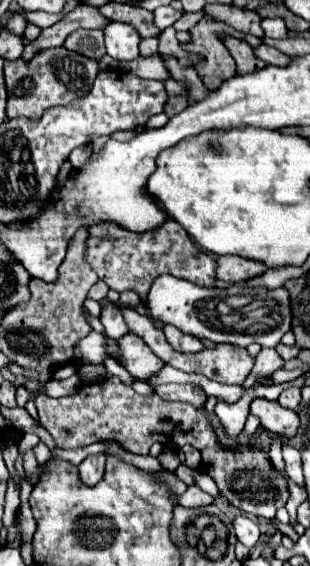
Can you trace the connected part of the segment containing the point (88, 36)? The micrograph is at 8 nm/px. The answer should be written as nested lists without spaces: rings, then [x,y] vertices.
[[[75,31],[73,35],[67,37],[65,47],[69,51],[75,51],[79,55],[85,55],[89,59],[101,59],[105,55],[105,45],[103,45],[103,31]]]

